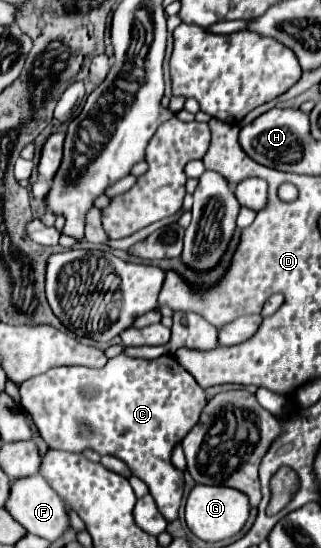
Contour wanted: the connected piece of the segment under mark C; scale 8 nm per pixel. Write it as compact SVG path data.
M125 353L107 361L103 369L89 367L53 367L43 375L31 377L19 385L21 403L33 417L41 437L49 449L83 453L85 449L97 451L99 455L113 455L125 461L135 477L147 483L161 515L167 521L177 519L177 511L183 497L183 471L171 465L171 451L181 439L197 425L203 407L207 405L205 391L195 385L191 373L183 373L179 363L171 355L157 359L135 359Z

